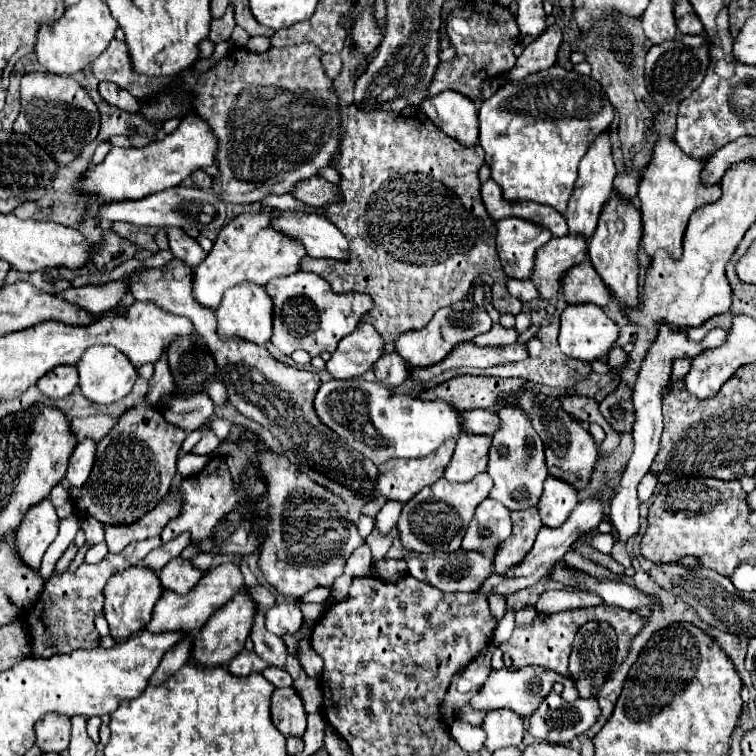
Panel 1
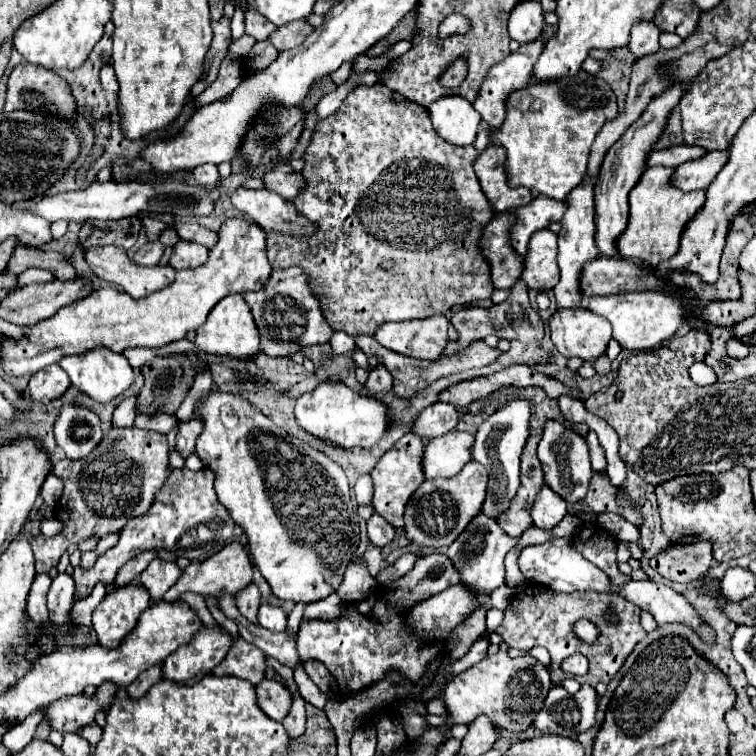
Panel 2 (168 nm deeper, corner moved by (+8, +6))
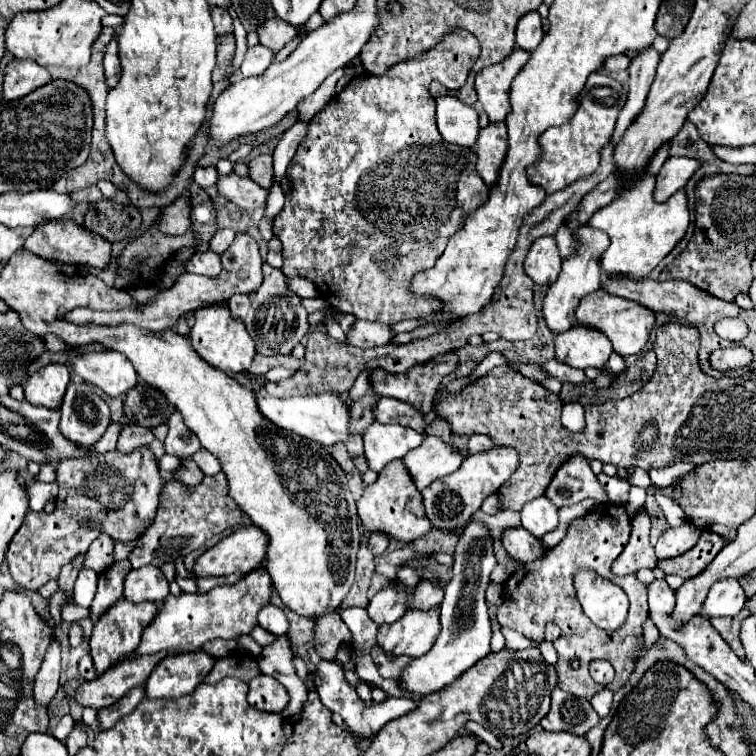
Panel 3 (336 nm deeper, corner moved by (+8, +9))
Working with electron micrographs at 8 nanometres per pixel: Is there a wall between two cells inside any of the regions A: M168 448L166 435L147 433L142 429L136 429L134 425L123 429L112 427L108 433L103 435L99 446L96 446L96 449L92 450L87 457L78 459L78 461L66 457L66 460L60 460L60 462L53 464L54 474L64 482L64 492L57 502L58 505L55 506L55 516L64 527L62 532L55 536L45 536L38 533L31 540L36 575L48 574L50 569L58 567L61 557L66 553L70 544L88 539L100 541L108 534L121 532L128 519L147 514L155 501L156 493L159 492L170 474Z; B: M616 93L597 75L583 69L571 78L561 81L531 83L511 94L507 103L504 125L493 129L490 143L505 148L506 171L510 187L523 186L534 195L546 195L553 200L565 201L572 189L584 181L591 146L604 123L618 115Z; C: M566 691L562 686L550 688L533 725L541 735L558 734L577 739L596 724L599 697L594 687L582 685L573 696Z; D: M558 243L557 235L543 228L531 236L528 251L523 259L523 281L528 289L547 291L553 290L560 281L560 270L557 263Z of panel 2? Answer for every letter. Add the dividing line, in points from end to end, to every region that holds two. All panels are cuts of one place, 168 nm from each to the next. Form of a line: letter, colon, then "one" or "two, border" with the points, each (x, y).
A: one
B: one
C: one
D: one

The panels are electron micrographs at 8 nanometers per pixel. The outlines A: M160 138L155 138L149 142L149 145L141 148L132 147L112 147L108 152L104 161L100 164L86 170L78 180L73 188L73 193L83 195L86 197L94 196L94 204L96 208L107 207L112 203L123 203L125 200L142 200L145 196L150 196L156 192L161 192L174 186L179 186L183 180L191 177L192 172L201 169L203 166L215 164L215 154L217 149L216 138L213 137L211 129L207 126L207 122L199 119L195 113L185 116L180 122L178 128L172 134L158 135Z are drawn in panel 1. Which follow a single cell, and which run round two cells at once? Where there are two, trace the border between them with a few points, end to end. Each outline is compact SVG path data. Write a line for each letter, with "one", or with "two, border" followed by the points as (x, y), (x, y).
A: one

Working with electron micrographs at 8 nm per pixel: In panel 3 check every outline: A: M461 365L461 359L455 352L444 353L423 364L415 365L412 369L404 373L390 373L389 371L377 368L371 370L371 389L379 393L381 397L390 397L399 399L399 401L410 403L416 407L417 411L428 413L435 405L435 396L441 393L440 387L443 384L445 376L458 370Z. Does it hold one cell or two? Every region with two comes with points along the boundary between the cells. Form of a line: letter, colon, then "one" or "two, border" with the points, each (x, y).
A: one

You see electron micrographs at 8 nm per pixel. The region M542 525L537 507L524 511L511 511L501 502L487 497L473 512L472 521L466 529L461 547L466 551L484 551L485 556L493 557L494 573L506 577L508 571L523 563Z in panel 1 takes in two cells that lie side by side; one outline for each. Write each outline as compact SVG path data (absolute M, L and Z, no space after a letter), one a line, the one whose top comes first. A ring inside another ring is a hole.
M487 497L473 512L461 547L466 551L484 551L485 556L494 557L496 549L510 537L512 529L511 510Z
M537 507L524 511L511 511L511 522L513 529L510 537L496 549L493 557L494 573L503 577L507 576L508 571L511 571L511 569L523 563L524 557L526 557L528 552L532 549L536 535L538 535L540 527L543 525L541 524Z

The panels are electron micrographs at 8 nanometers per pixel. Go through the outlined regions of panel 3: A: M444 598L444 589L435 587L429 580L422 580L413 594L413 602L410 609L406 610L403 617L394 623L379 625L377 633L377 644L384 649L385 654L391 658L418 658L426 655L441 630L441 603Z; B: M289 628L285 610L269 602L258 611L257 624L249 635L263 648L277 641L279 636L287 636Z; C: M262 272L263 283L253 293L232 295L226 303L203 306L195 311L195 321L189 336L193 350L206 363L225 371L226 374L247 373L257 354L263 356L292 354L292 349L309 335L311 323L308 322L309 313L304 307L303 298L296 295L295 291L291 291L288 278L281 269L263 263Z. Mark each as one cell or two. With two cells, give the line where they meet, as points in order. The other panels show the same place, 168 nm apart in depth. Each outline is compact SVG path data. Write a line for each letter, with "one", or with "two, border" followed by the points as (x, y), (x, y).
A: two, border (440, 606), (435, 605), (429, 609), (410, 609)
B: two, border (256, 624), (267, 630), (278, 636)
C: two, border (226, 302), (231, 314), (243, 323), (257, 353)

